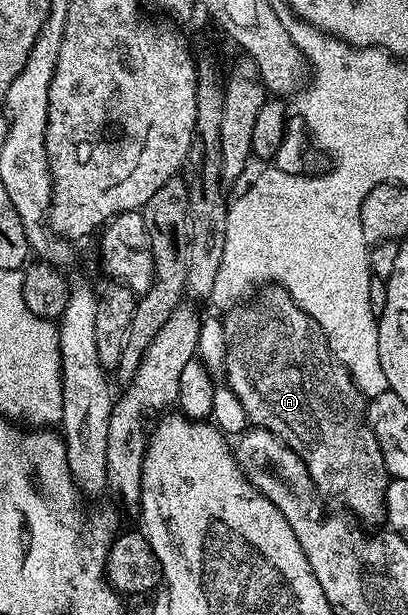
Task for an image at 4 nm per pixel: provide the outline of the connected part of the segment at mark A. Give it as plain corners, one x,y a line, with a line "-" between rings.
271,287
268,289
271,290
269,290
268,293
261,294
259,301
253,302
252,305
244,304
242,307
236,307
222,318
224,334
227,337
227,356
225,364
225,372
227,371
227,381
229,383
227,385
230,391
240,400
241,405
247,412
248,422
250,422
252,426
272,433
277,439
284,441
284,443
303,460
320,498
327,500
328,497
329,500
336,501
341,507
339,508
340,510
354,515
360,522
368,521
371,525
377,524
379,520
382,522
387,511
389,474
387,472
385,459
383,458
382,448
378,443
378,437
368,422
368,406
365,404
365,398
363,394
359,392
359,388
356,387
355,380
351,378
351,372
335,357
335,353
331,350
327,342
327,336
319,330
317,322
315,322
312,317
307,316
307,312
288,295
286,289
282,287

